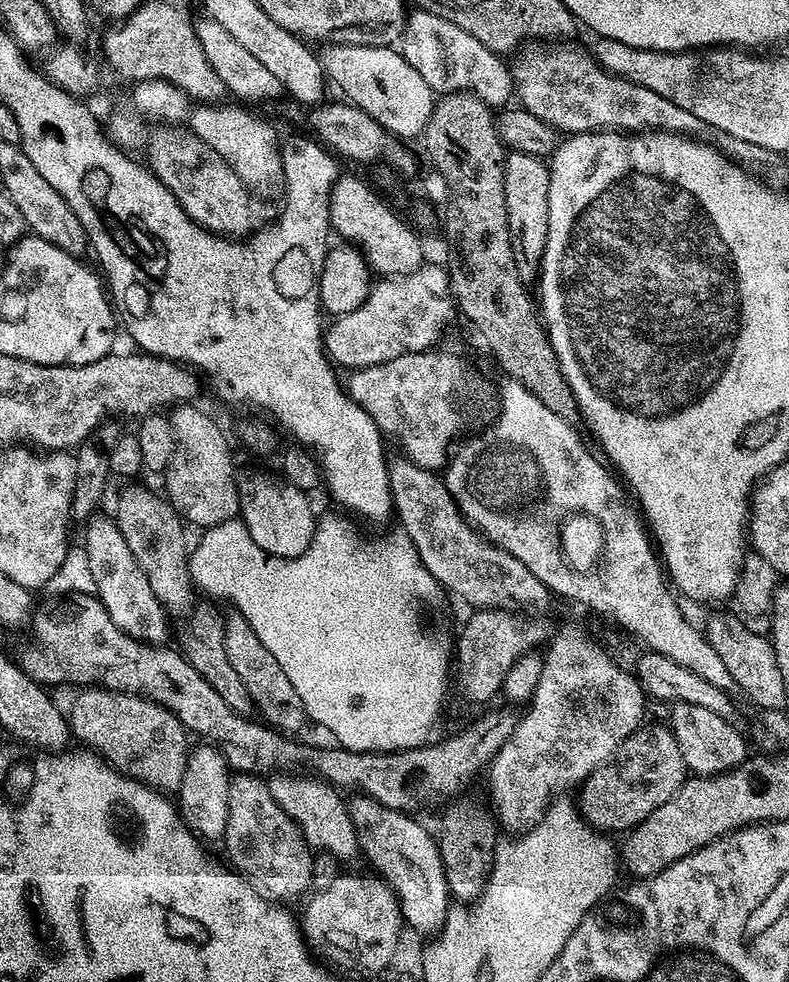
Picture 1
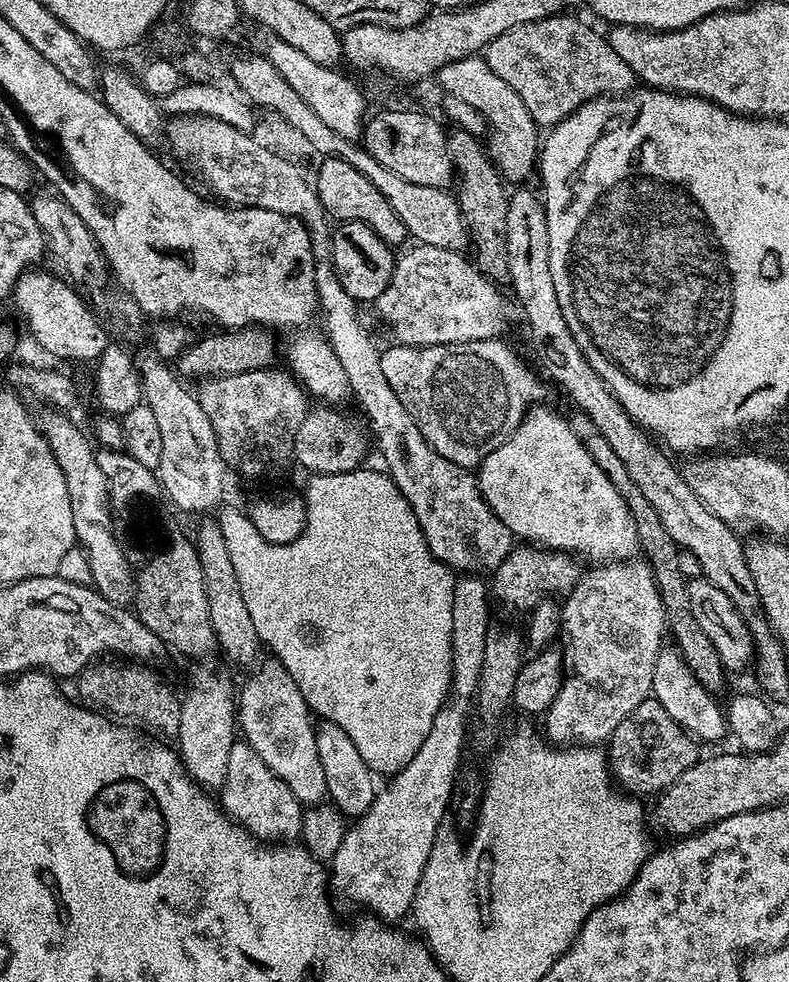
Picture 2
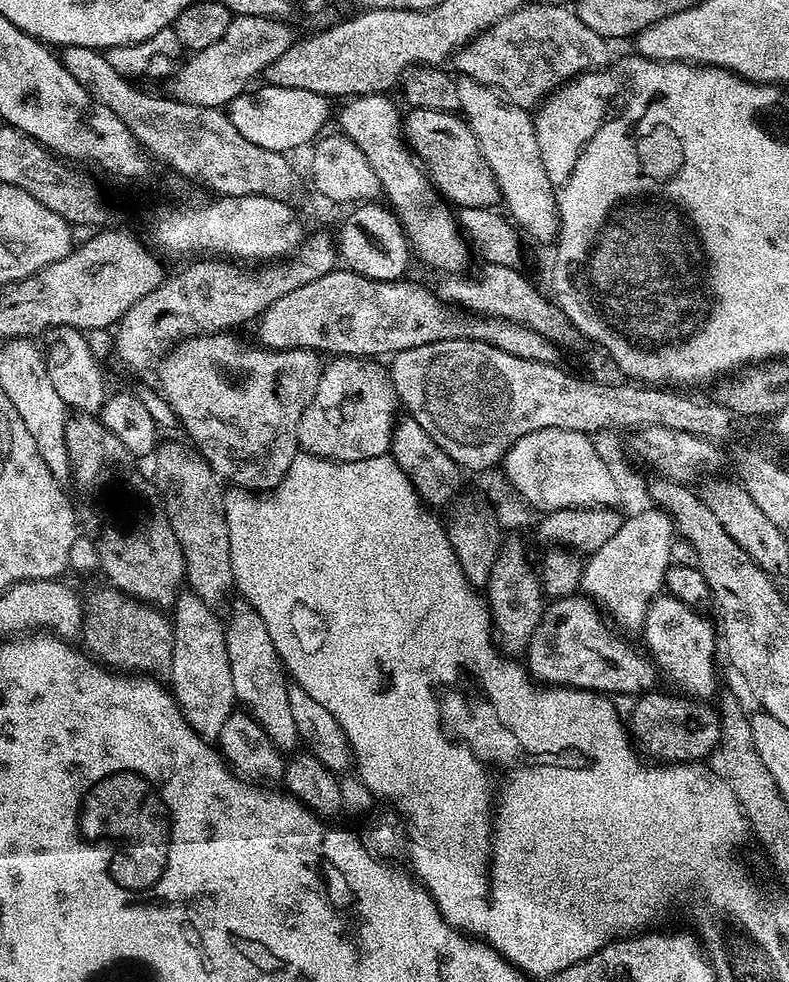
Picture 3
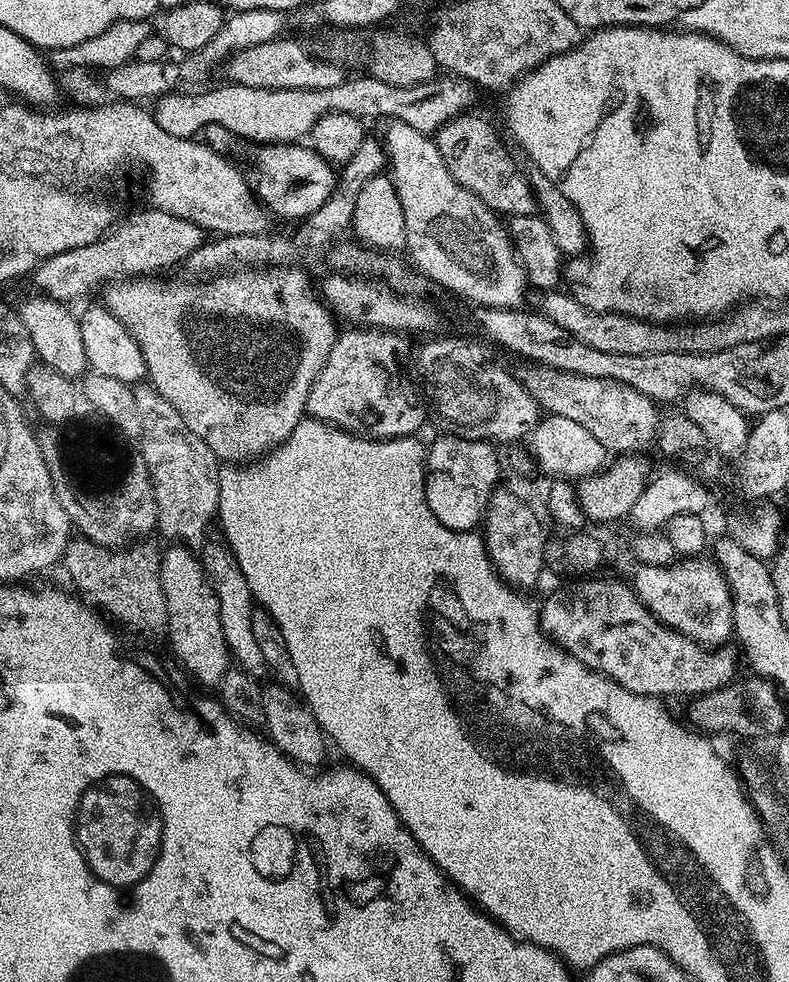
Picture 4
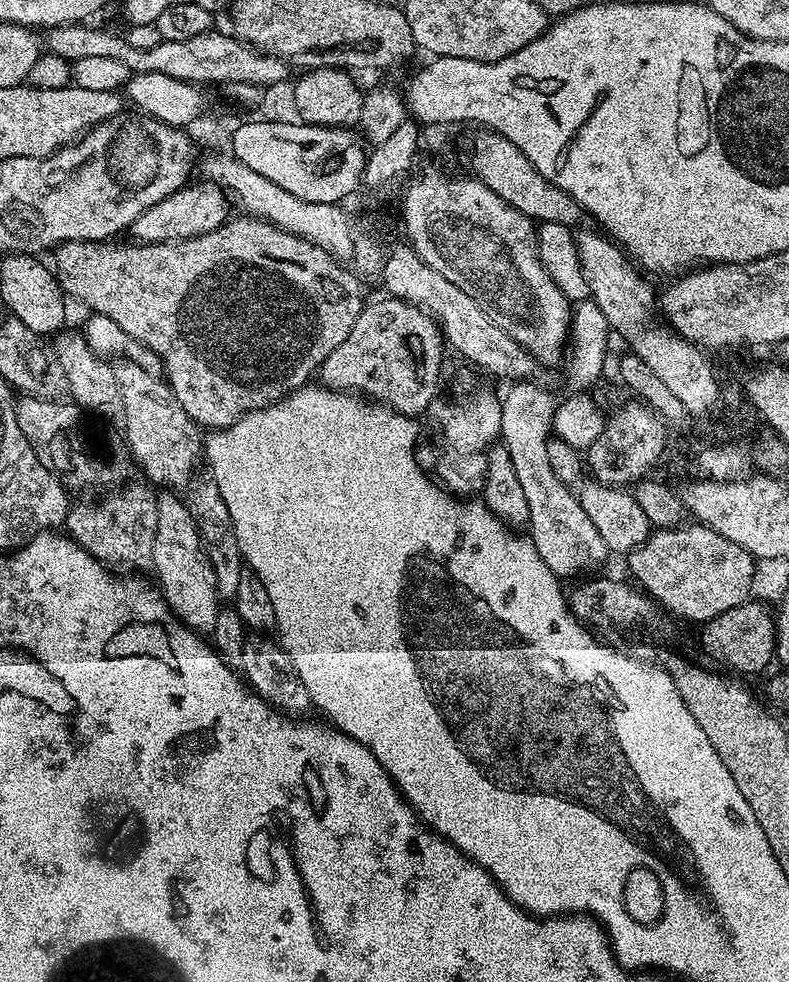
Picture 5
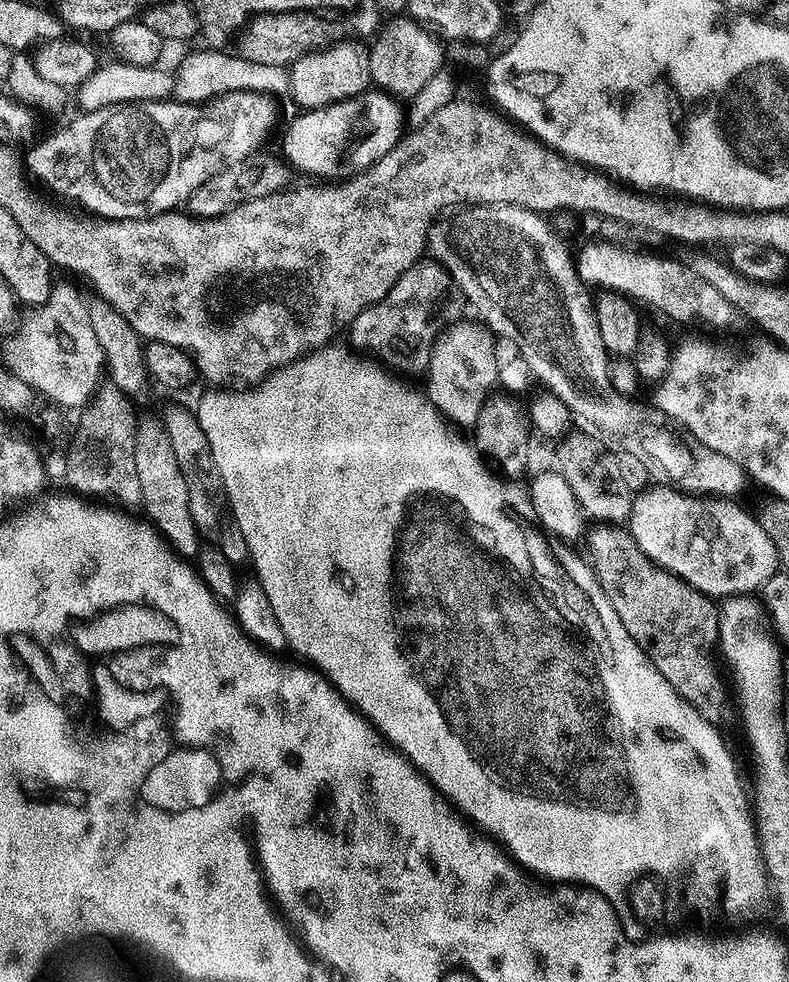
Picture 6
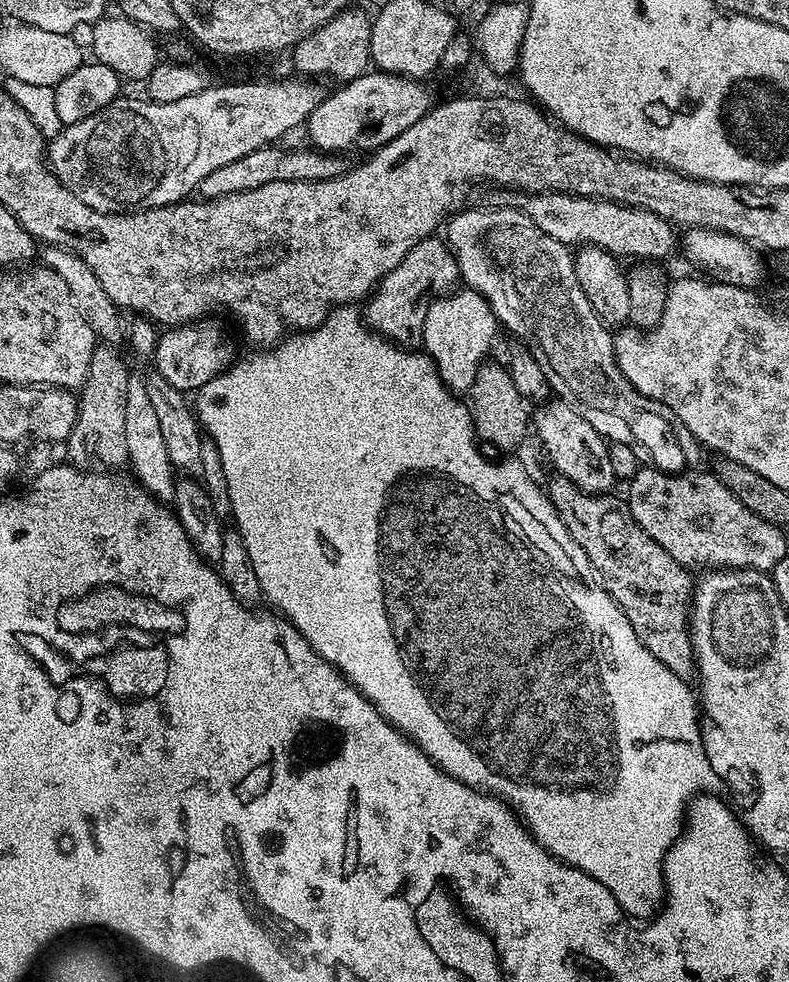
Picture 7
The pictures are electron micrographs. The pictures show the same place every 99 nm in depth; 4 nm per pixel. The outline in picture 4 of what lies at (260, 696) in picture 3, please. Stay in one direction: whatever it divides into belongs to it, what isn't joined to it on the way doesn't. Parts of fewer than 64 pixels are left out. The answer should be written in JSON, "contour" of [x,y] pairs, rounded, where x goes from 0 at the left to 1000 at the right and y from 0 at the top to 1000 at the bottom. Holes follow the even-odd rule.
{"contour":[[[265,549],[262,553],[252,559],[251,569],[257,574],[257,579],[262,584],[264,591],[267,592],[271,605],[276,609],[278,628],[280,629],[281,646],[285,647],[286,658],[289,659],[293,671],[303,679],[318,686],[328,686],[336,683],[336,676],[327,658],[326,651],[321,647],[319,623],[322,612],[317,597],[312,597],[312,589],[307,585],[307,576],[297,568],[297,564],[289,559],[288,553],[283,549]]]}

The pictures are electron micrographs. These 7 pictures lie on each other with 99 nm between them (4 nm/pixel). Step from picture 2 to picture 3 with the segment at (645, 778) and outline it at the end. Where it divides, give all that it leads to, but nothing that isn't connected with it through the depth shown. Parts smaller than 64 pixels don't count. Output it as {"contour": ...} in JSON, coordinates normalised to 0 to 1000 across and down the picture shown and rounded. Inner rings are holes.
{"contour":[[[823,703],[805,710],[801,737],[798,733],[798,748],[805,761],[826,776],[871,778],[891,775],[891,770],[913,757],[911,724],[891,713],[837,704]]]}

